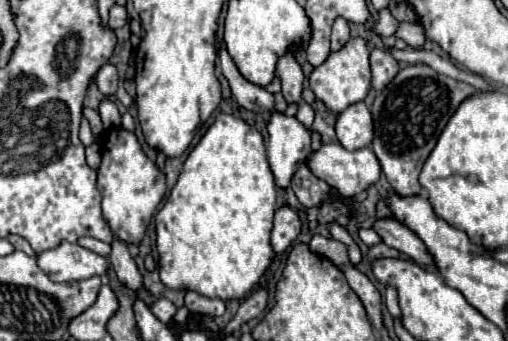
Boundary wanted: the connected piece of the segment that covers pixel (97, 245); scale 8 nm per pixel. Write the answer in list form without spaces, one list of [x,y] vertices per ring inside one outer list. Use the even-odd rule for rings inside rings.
[[[80,237],[80,239],[78,239],[78,245],[94,251],[94,253],[98,253],[98,255],[104,255],[104,257],[110,253],[110,245],[108,245],[108,243],[102,243],[102,241],[92,239],[92,237]]]

